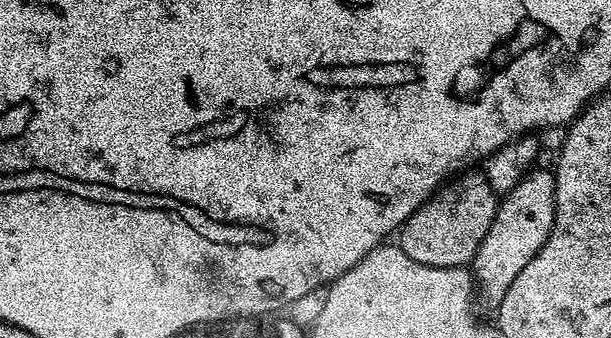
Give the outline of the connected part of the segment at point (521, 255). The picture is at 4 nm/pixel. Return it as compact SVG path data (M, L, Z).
M542 167L534 168L525 174L525 178L519 182L510 193L504 194L500 198L497 214L487 231L487 235L482 239L481 246L477 248L477 254L471 262L471 272L475 278L476 288L479 290L479 297L485 300L485 305L489 311L495 311L503 303L503 295L507 295L507 287L515 283L515 275L539 255L539 247L547 243L551 235L551 227L555 223L555 176Z

